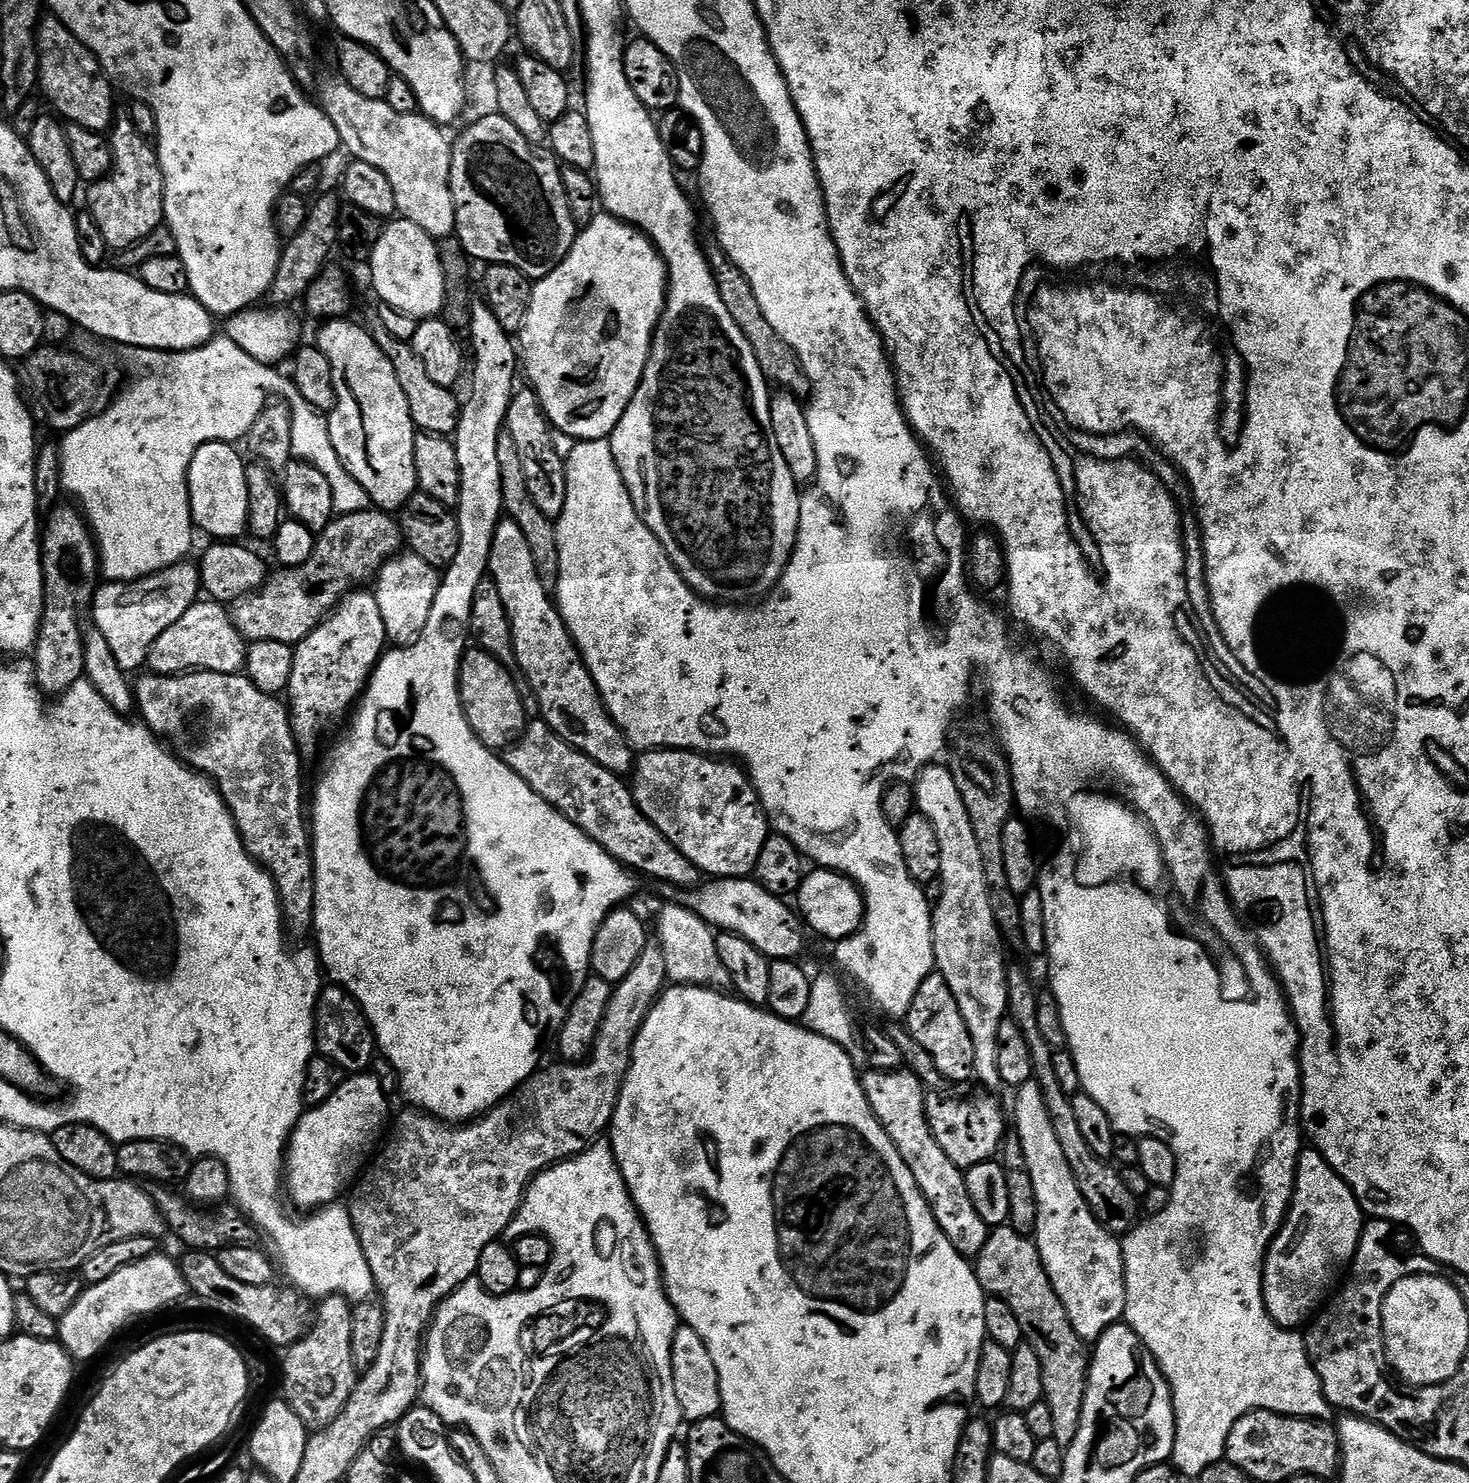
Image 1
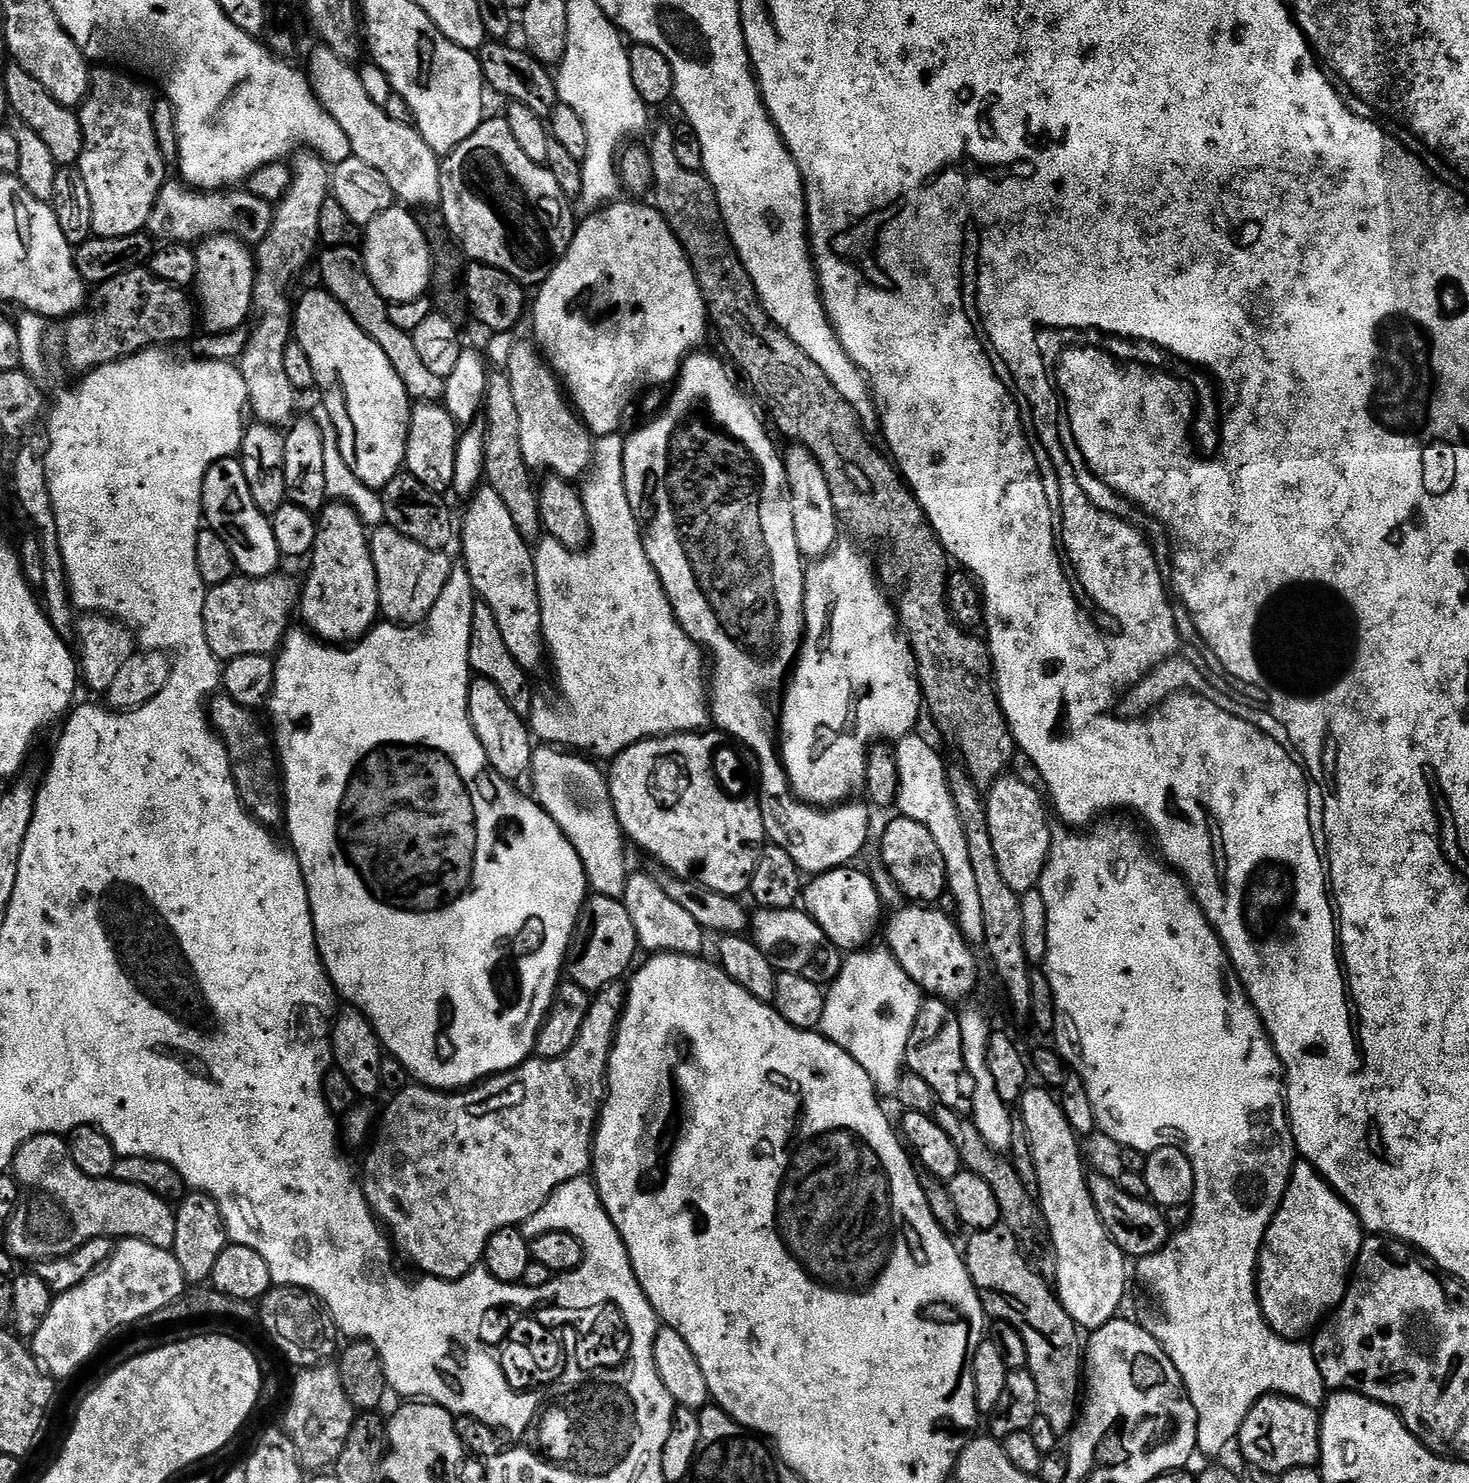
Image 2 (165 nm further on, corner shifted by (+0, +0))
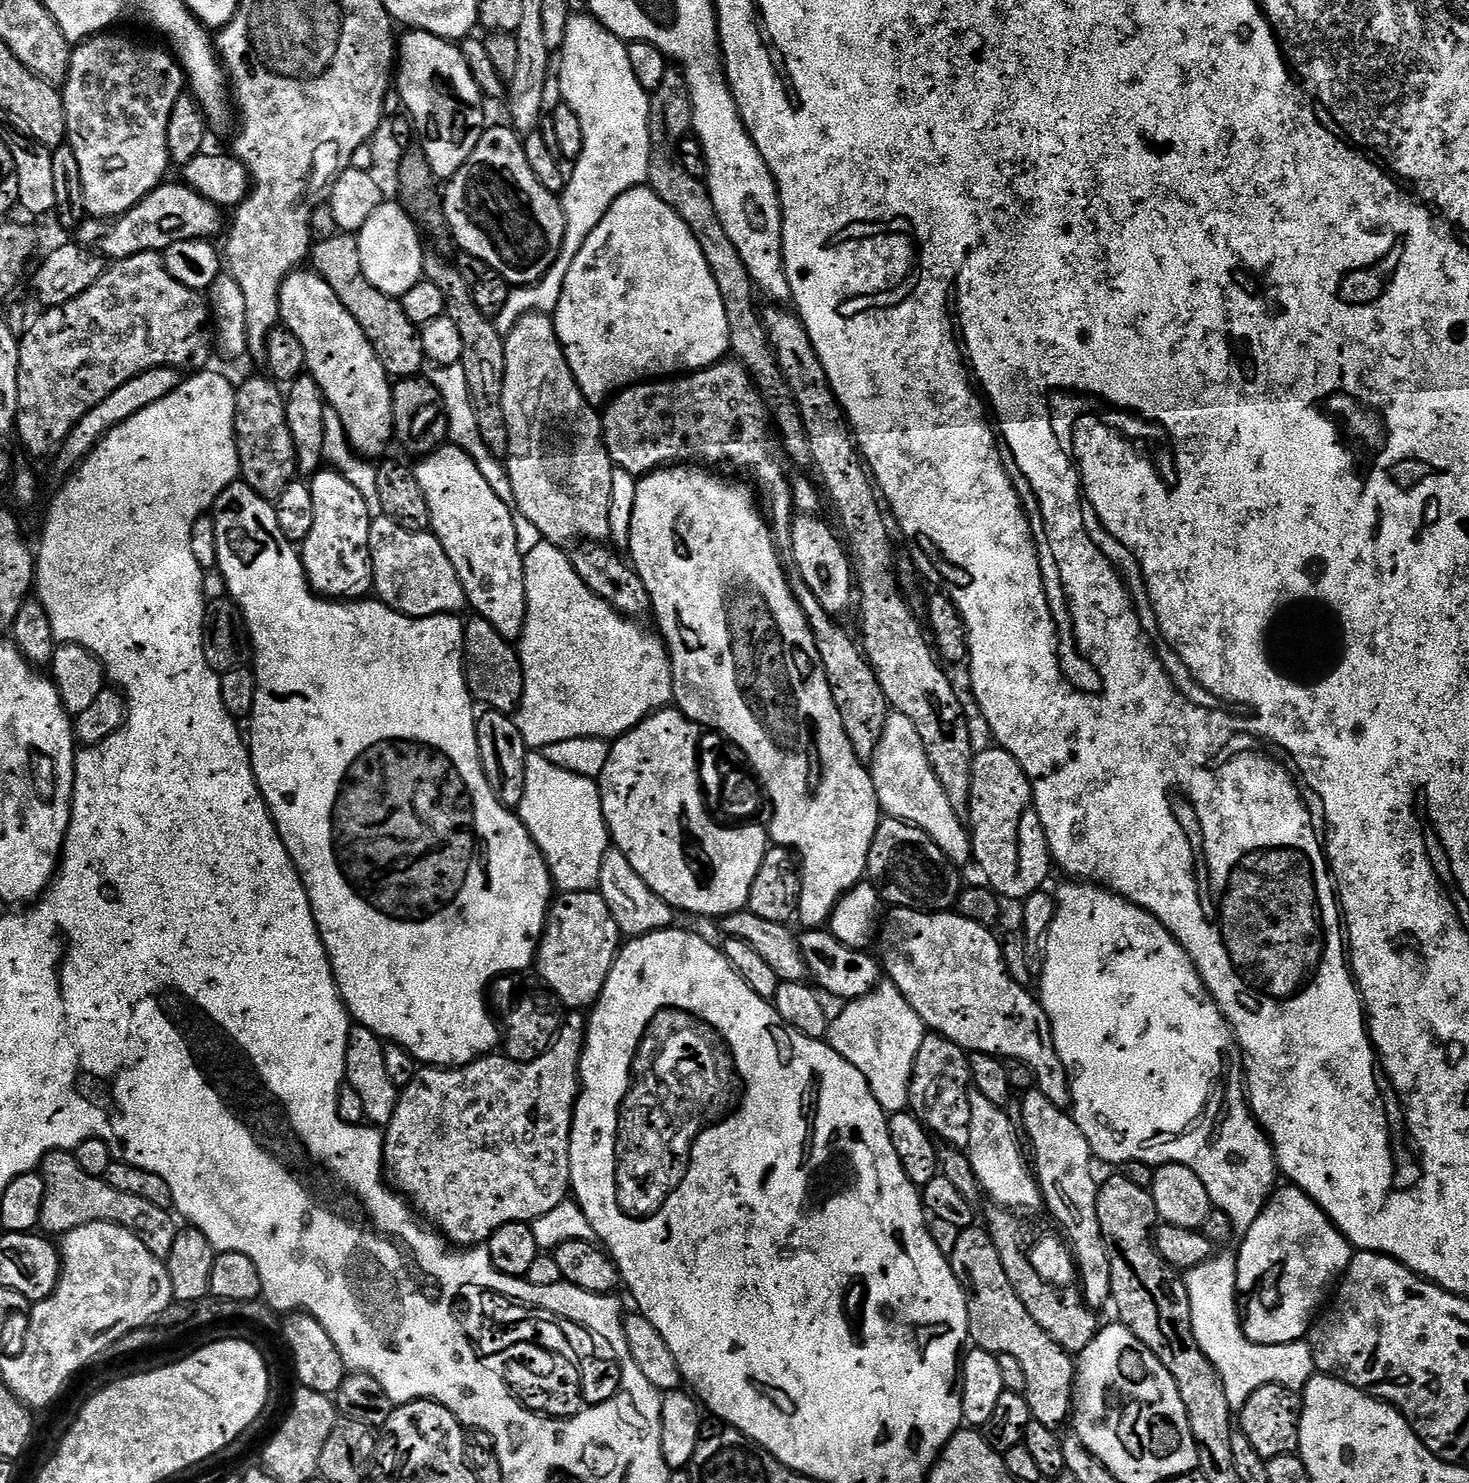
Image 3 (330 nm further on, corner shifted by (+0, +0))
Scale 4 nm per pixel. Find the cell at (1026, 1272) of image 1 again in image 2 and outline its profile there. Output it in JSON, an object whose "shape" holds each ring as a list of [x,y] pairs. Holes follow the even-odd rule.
{"shape":[[[1000,1223],[990,1230],[972,1232],[969,1237],[968,1249],[965,1247],[962,1255],[970,1278],[980,1295],[984,1311],[992,1320],[1005,1320],[1010,1326],[1014,1326],[1014,1330],[1018,1330],[1018,1334],[1022,1334],[1022,1342],[1026,1342],[1026,1358],[1028,1359],[1026,1371],[1034,1378],[1034,1386],[1038,1386],[1040,1416],[1046,1418],[1046,1422],[1050,1422],[1050,1427],[1054,1429],[1054,1434],[1058,1438],[1067,1437],[1076,1426],[1078,1409],[1082,1404],[1081,1333],[1070,1318],[1070,1314],[1066,1314],[1053,1285],[1049,1281],[1047,1284],[1044,1281],[1045,1277],[1029,1264],[1020,1250],[1020,1243],[1005,1224]]]}

